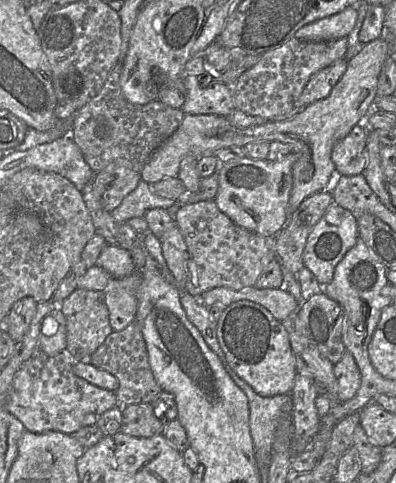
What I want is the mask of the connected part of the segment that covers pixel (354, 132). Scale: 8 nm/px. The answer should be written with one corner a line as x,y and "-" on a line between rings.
357,124
345,138
334,145
331,159
341,175
362,174
367,164
367,133
365,124

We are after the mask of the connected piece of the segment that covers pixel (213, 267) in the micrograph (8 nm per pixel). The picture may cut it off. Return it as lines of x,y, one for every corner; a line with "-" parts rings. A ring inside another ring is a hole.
213,200
183,205
177,210
173,219
182,234
187,248
185,291
194,297
200,297
204,292
219,287
233,290
255,287
257,280
267,265
273,259
276,259
275,236
260,236
237,226
218,209

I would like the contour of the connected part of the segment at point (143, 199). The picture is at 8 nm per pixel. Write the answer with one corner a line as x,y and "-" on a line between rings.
140,180
137,187
122,200
111,215
115,222
121,224
132,218
144,217
145,213
153,208
168,210
175,201
156,195
149,183

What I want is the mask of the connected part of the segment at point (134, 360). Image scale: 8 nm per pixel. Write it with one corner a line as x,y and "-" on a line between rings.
137,320
121,331
112,331
88,361
118,379
119,387
115,394
120,406
152,403
162,390
151,370
146,343

